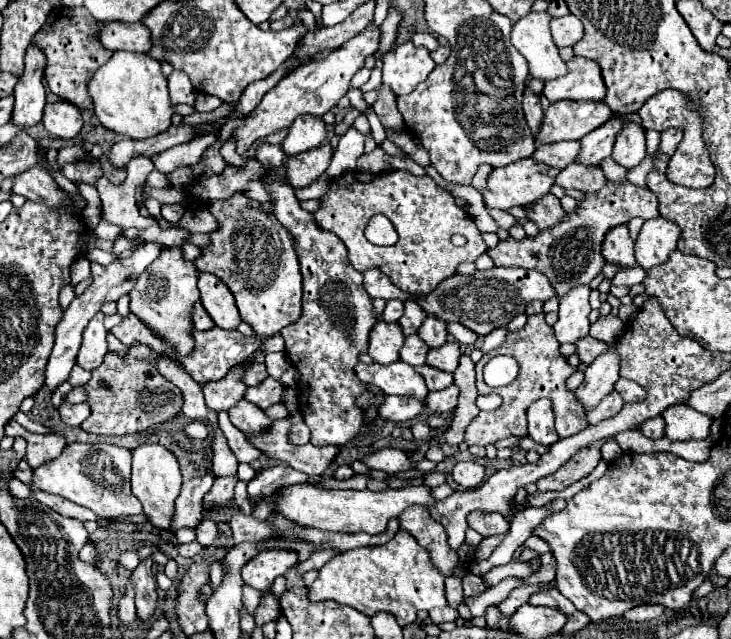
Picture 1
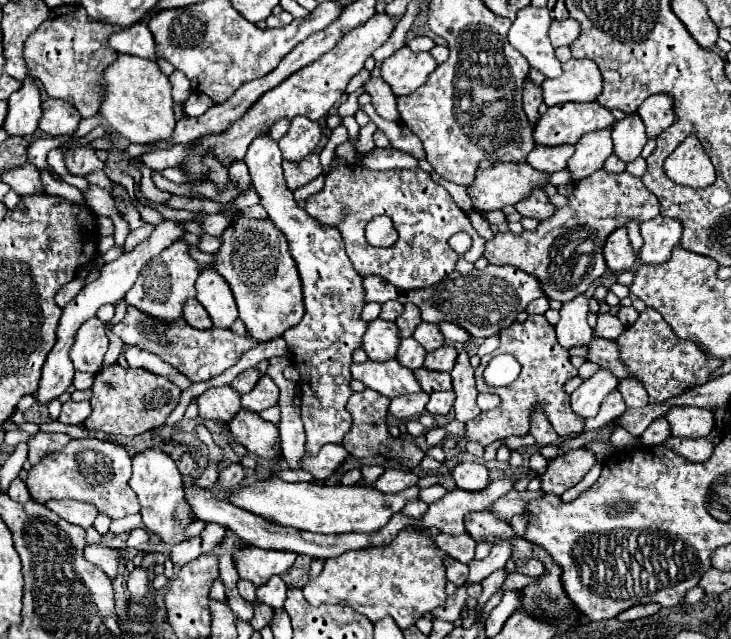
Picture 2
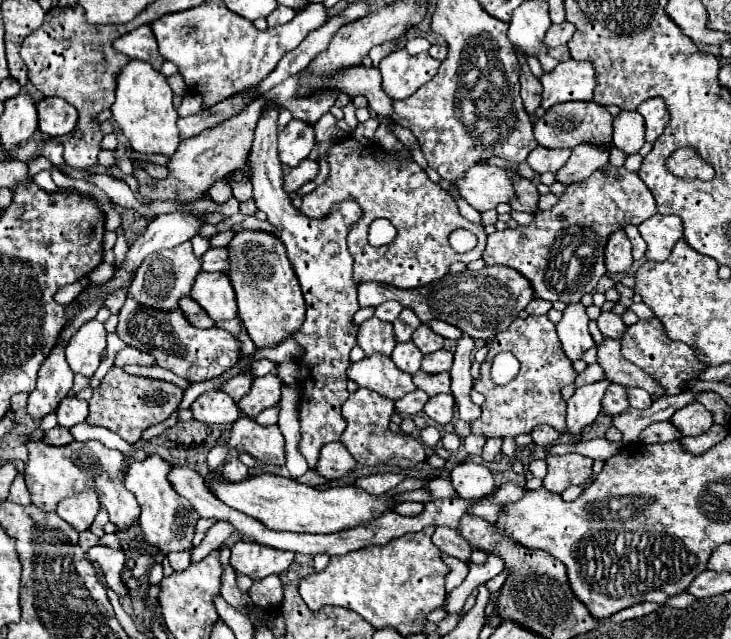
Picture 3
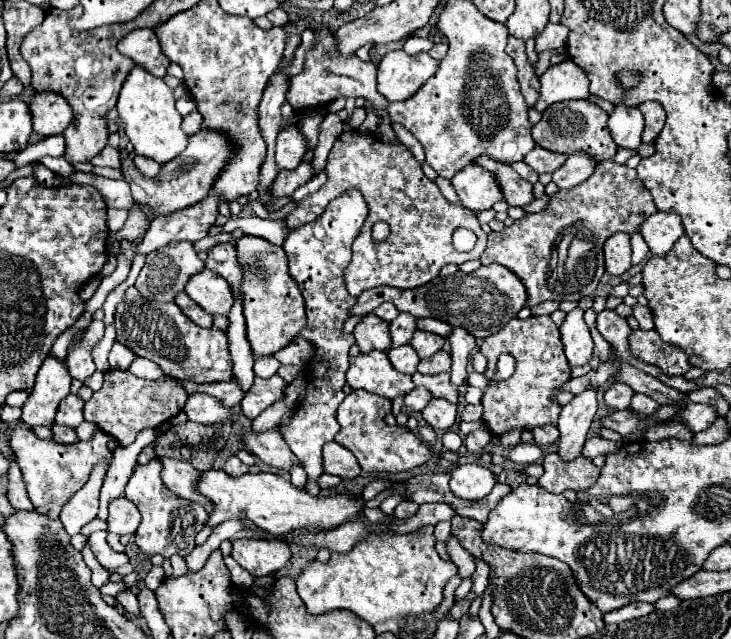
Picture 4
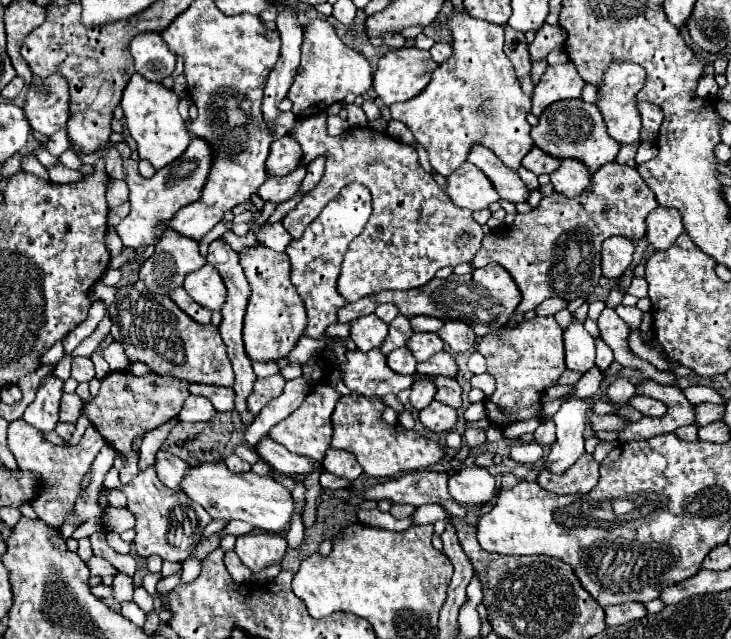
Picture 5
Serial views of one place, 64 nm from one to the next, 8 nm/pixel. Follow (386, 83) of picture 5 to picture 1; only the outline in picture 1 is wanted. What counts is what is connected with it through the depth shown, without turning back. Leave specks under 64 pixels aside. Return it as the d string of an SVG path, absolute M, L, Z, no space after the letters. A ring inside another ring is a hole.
M412 40L384 54L382 62L384 62L382 84L390 86L396 96L410 94L420 82L428 78L428 74L436 66L428 48L414 46Z

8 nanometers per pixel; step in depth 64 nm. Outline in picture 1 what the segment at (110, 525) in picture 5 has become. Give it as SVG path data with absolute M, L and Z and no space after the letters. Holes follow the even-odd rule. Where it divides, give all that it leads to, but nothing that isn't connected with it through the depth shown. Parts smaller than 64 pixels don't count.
M74 442L68 444L58 458L34 470L30 488L38 488L50 494L64 496L80 506L90 508L98 518L116 518L120 514L142 514L138 498L130 490L130 460L128 448L112 444L90 444Z

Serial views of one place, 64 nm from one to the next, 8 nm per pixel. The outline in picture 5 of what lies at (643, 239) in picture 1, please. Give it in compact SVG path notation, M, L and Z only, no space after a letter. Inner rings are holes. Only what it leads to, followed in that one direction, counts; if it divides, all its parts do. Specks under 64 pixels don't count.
M658 206L646 218L646 238L654 250L668 250L668 246L672 246L682 232L684 226L678 210Z

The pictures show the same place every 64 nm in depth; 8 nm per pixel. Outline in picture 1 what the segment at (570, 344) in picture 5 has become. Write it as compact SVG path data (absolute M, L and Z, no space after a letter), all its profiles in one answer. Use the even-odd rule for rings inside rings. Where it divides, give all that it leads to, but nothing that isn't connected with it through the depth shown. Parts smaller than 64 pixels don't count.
M574 286L564 296L560 296L560 310L558 310L558 322L554 324L554 332L560 344L564 342L576 342L578 338L584 338L590 328L590 286Z

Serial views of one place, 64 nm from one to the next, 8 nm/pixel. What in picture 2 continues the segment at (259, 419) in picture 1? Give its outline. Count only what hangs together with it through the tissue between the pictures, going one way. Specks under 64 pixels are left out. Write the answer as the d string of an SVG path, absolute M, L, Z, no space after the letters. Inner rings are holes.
M242 408L230 420L230 430L234 432L236 440L244 444L252 454L262 458L276 458L276 442L280 440L278 426L264 420L258 412Z

